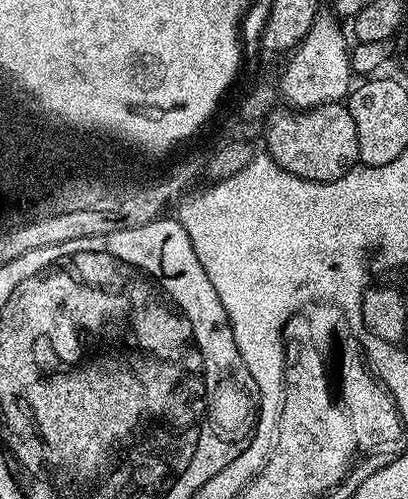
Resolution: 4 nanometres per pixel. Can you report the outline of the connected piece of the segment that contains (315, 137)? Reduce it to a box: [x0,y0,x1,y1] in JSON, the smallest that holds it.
[264,103,358,184]

